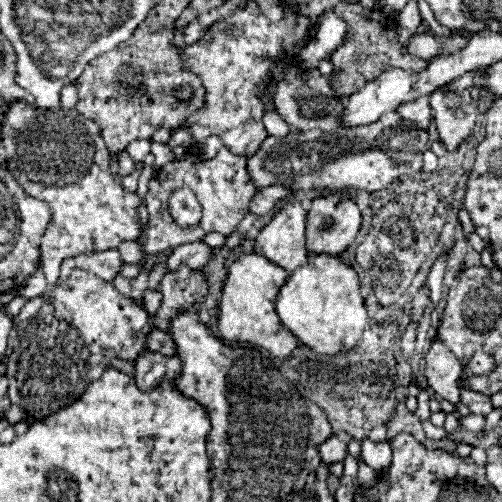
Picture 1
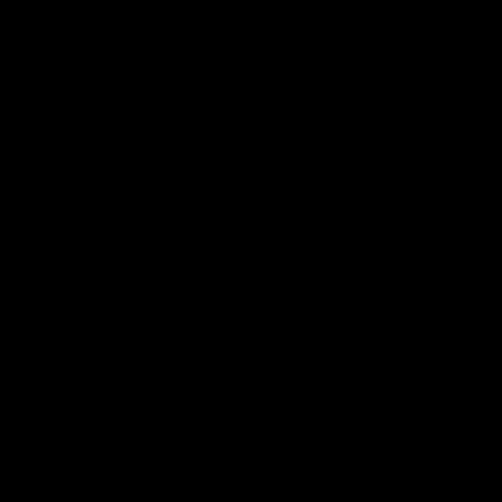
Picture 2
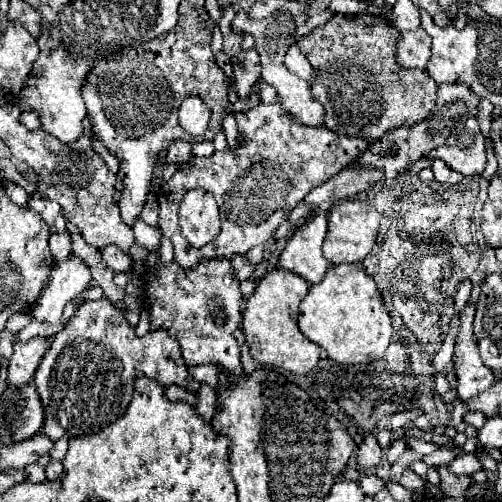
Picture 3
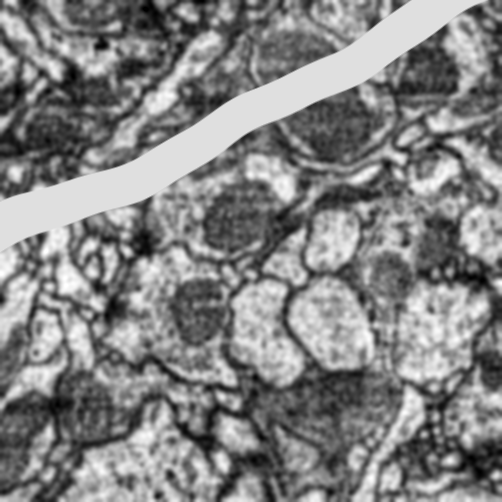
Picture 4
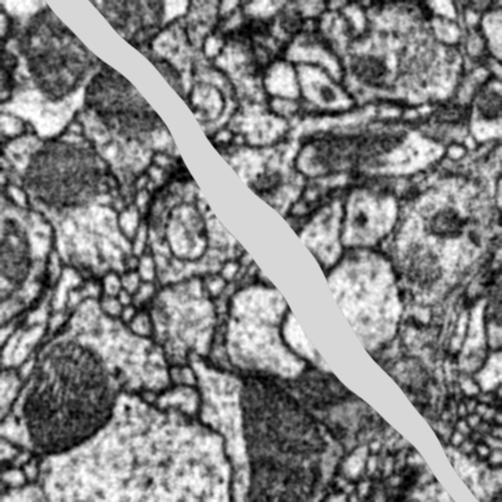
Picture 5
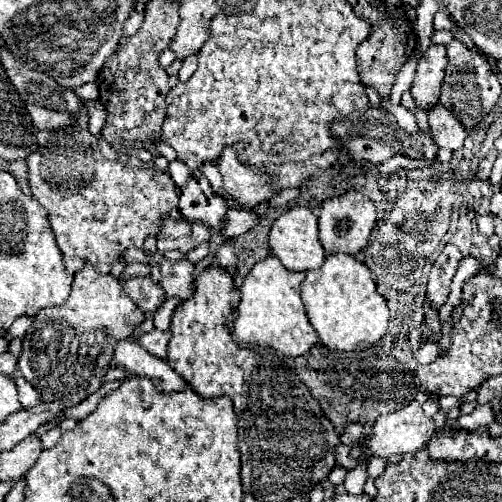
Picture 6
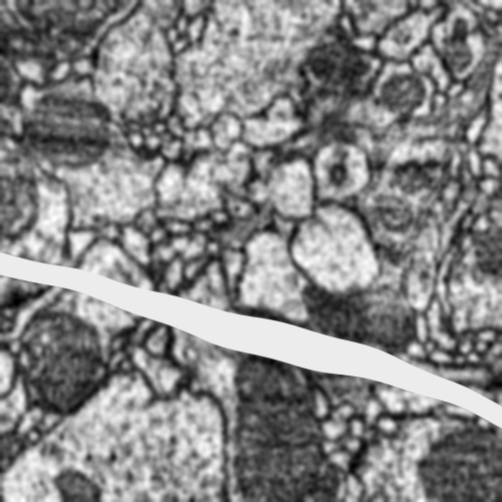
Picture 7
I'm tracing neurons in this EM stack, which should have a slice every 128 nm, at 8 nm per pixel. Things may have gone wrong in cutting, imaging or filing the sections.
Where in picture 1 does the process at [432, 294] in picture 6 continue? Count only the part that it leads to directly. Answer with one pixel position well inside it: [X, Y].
[409, 341]

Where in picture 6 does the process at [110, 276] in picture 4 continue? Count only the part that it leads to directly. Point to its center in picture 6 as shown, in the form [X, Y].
[133, 87]

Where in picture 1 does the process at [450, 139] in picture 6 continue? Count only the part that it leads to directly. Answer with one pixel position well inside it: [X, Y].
[419, 111]

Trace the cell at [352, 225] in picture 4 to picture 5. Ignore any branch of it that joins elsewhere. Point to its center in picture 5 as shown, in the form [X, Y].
[371, 213]

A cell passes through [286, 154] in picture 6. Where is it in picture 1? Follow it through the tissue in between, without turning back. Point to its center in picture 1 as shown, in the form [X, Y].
[234, 57]

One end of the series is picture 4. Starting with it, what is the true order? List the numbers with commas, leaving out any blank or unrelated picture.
4, 3, 5, 1, 7, 6

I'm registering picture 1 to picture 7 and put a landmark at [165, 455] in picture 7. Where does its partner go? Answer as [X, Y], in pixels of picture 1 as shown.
[148, 449]

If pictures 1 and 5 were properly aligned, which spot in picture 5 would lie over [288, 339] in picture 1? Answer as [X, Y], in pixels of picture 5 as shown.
[296, 360]

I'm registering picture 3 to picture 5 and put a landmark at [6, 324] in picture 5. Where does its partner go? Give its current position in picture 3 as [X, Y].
[12, 319]

